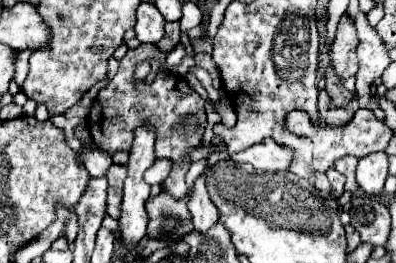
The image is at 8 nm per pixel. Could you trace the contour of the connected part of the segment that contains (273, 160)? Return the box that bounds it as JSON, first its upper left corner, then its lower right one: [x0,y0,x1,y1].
[228,139,292,171]

